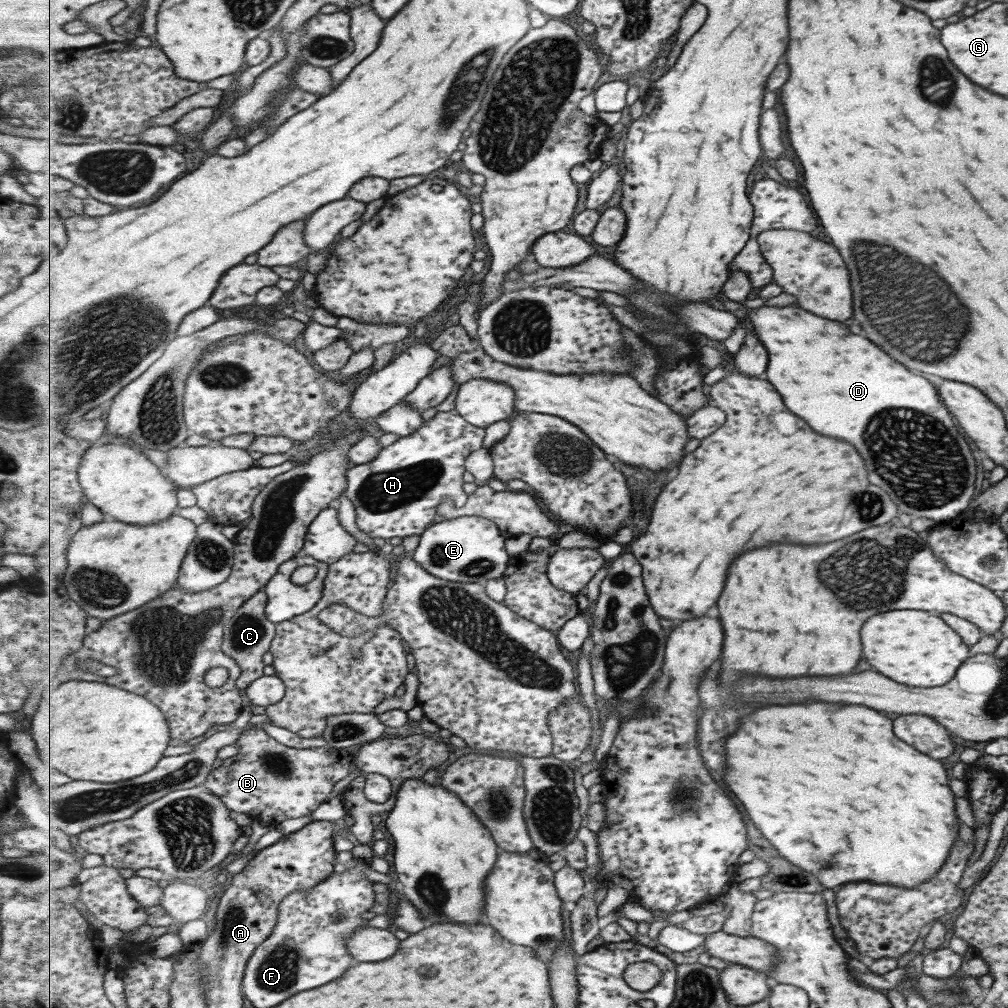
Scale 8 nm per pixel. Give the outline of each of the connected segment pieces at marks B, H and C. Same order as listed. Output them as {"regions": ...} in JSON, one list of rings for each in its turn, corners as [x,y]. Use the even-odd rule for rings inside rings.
{"regions":[[[[260,725],[245,729],[237,742],[238,754],[225,759],[221,766],[211,772],[204,784],[213,794],[219,795],[230,810],[249,815],[251,819],[263,820],[266,824],[276,825],[289,818],[301,818],[315,812],[323,802],[333,794],[333,788],[339,780],[347,778],[351,767],[356,765],[354,756],[348,750],[336,750],[329,747],[295,750],[279,744],[261,728]]],[[[457,410],[438,412],[432,419],[425,421],[422,428],[415,433],[397,439],[383,448],[373,462],[354,465],[347,472],[349,486],[346,496],[357,511],[357,524],[363,532],[373,538],[409,538],[415,534],[422,535],[439,514],[439,505],[452,500],[457,508],[463,508],[468,502],[468,495],[463,490],[463,474],[467,458],[471,453],[483,448],[485,429],[479,428],[463,417]]],[[[264,590],[254,594],[246,604],[226,624],[222,650],[234,658],[240,666],[242,674],[238,679],[238,687],[246,690],[253,682],[265,676],[263,656],[270,652],[272,643],[278,634],[278,626],[270,622],[266,616],[268,596]]]]}

